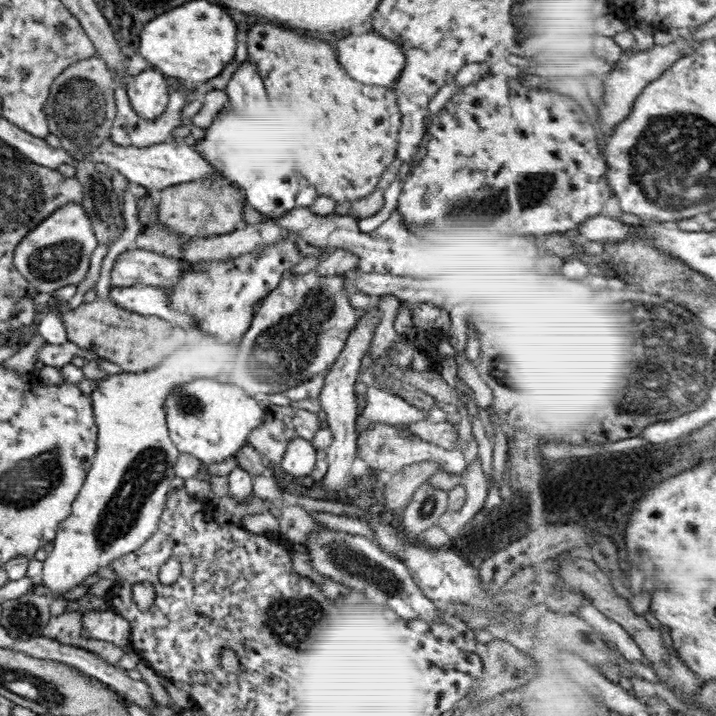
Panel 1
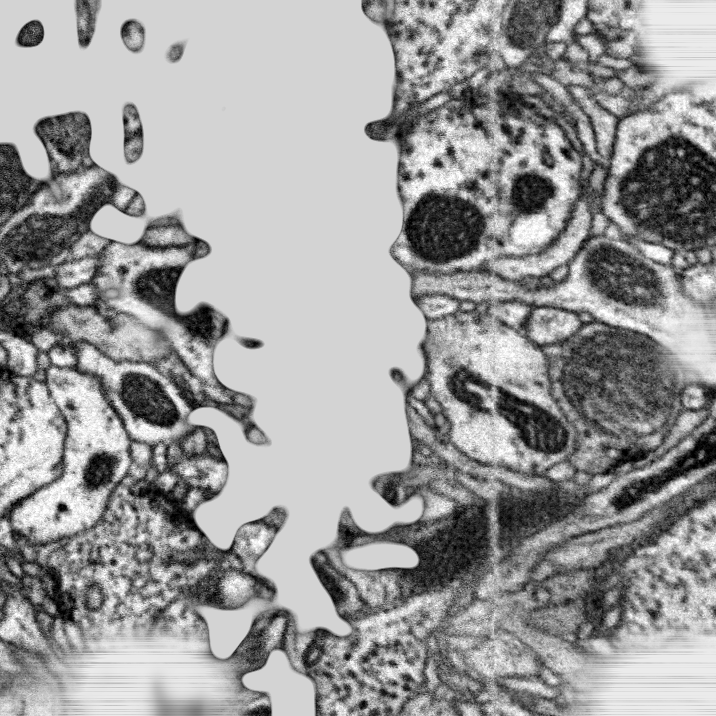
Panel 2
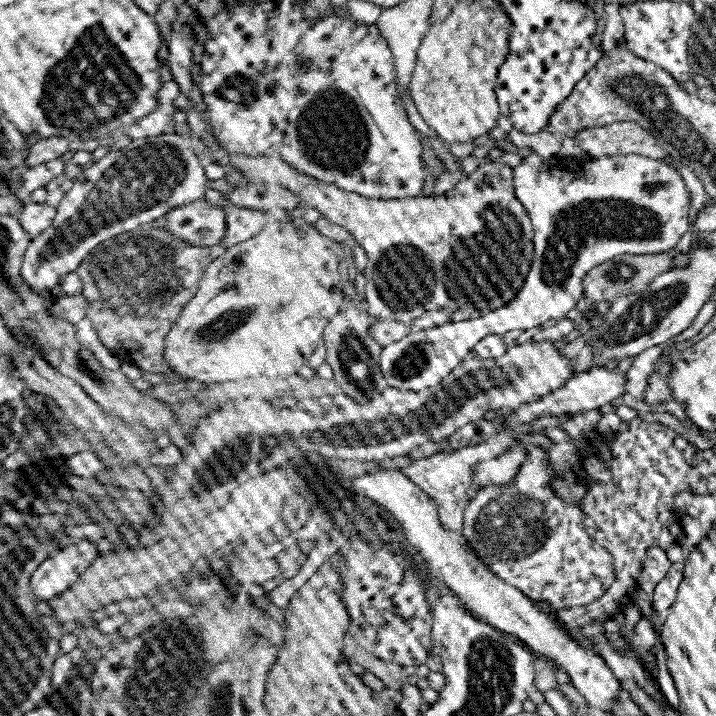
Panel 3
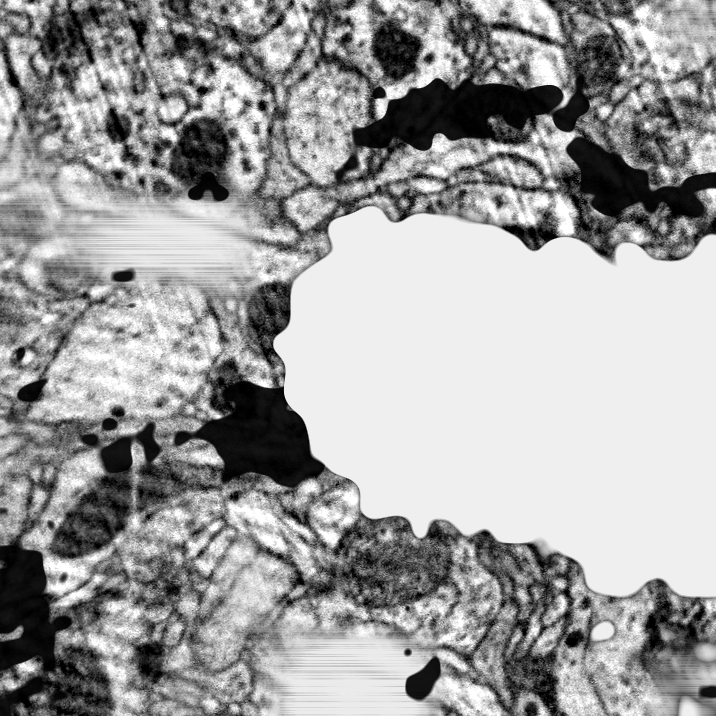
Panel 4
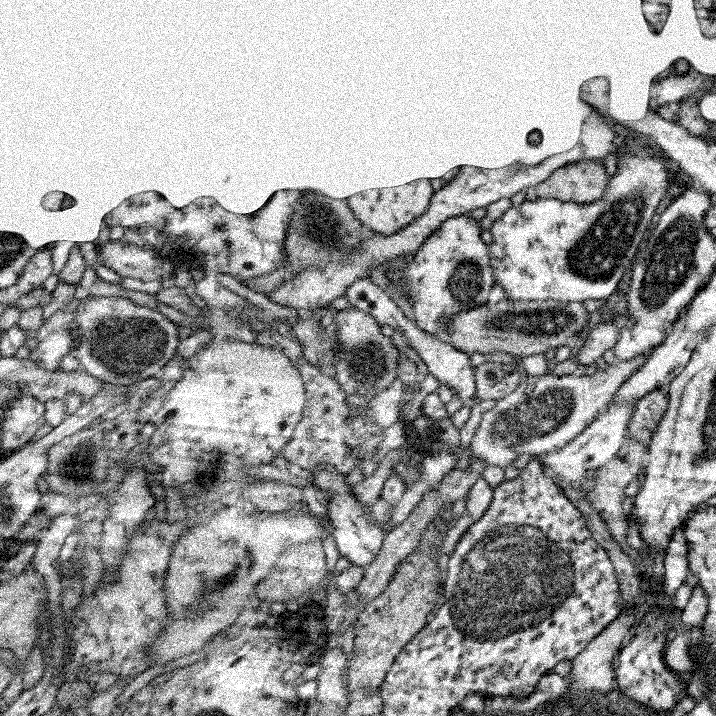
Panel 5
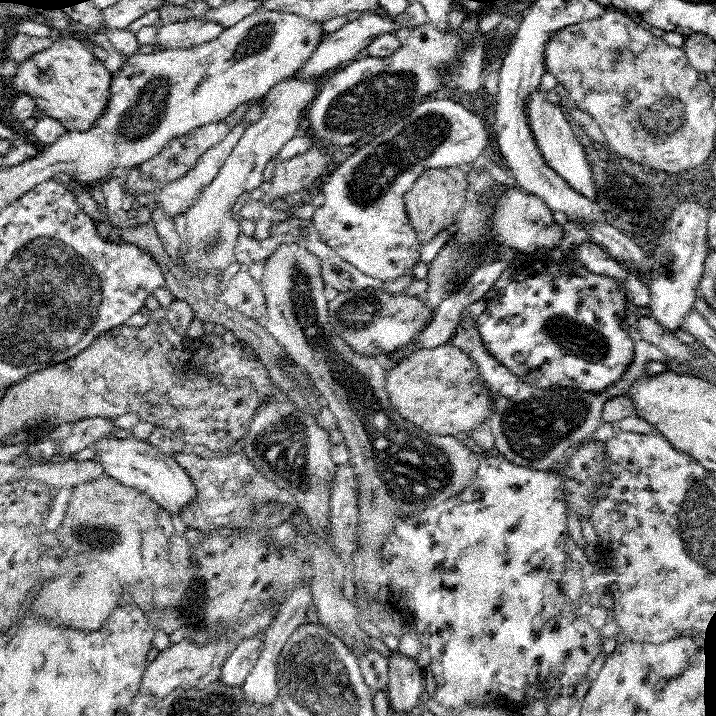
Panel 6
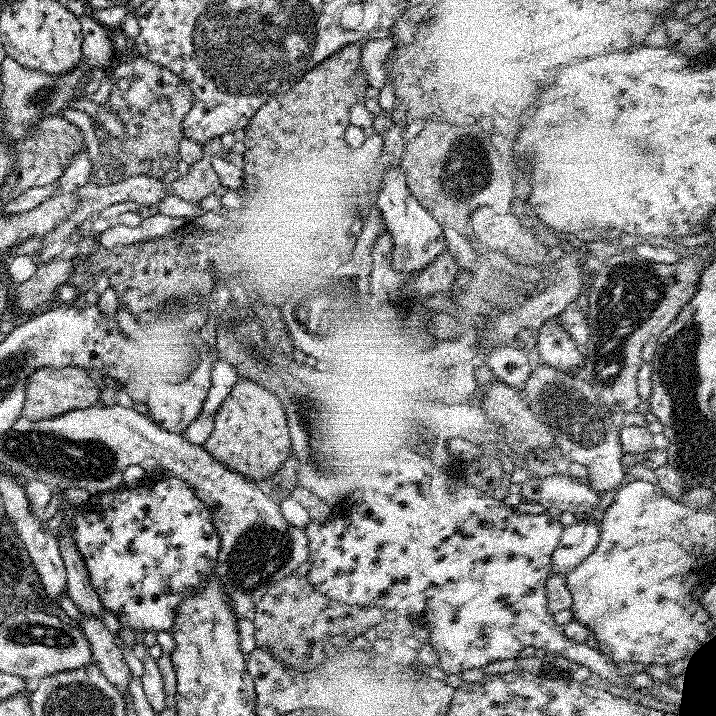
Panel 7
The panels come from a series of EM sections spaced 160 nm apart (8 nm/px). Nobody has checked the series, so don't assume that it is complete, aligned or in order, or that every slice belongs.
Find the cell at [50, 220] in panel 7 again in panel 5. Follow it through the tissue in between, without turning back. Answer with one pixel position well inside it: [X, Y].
[546, 412]

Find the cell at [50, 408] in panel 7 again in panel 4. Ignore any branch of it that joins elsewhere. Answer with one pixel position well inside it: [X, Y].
[517, 172]

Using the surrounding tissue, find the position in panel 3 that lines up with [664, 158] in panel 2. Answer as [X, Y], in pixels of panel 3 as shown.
[112, 53]

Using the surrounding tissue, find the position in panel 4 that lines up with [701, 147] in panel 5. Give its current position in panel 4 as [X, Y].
[648, 155]

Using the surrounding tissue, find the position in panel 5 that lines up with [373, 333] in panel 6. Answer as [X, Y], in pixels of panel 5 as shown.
[453, 254]

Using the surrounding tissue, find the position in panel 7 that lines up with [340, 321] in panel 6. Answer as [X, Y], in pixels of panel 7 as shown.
[205, 337]

